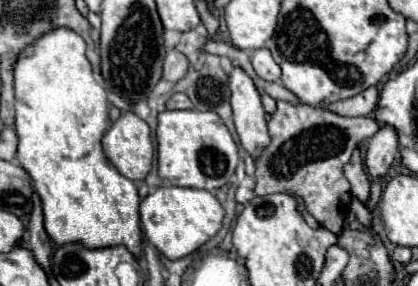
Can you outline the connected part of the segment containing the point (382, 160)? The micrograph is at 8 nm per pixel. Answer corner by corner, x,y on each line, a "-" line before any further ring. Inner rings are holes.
384,124
380,130
370,138
368,150
366,150
366,166
370,176
378,178
380,174
386,174
392,166
392,160
398,152
398,134
396,128

